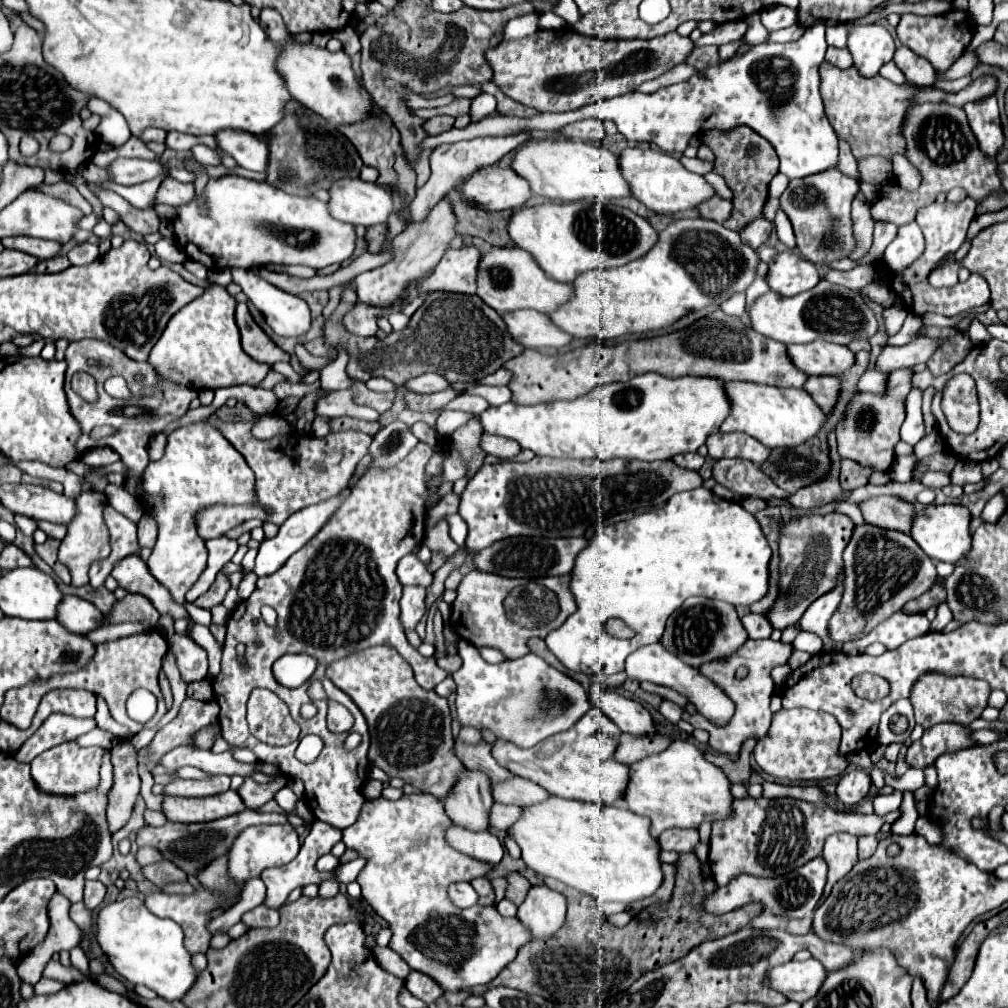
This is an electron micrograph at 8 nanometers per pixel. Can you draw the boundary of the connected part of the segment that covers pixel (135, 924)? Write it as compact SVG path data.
M137 896L101 908L93 936L119 976L131 984L151 988L165 1000L181 1000L197 978L197 972L191 966L191 954L183 946L181 926L151 914Z

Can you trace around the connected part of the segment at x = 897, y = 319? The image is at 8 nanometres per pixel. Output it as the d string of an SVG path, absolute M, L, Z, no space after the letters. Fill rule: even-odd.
M893 306L893 308L883 310L883 320L885 320L887 336L893 336L893 334L897 334L901 330L905 316L907 316L907 310L903 306Z

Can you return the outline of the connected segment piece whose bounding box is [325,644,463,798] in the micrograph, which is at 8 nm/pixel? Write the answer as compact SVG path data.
M373 646L369 650L353 652L339 662L333 662L327 666L325 676L341 688L345 694L351 696L351 700L359 706L363 712L369 734L371 734L371 746L369 746L369 762L377 768L381 768L389 778L397 776L411 784L413 788L419 788L419 792L433 794L437 798L443 798L449 788L459 780L459 774L463 770L459 758L453 752L453 736L451 736L451 714L447 698L441 698L435 694L435 690L421 690L413 678L411 666L393 650L393 646Z

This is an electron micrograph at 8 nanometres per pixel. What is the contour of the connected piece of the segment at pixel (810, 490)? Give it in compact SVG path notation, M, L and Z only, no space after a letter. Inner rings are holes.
M835 432L827 434L827 442L829 442L829 474L825 474L825 478L821 478L821 482L801 488L801 490L797 490L797 494L793 494L789 498L789 502L793 502L793 506L797 506L797 508L815 508L815 506L829 504L841 492L841 486L839 486L841 458L837 454Z

